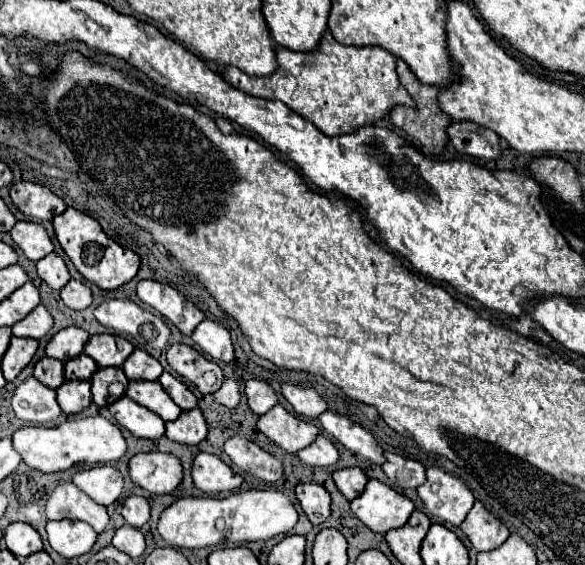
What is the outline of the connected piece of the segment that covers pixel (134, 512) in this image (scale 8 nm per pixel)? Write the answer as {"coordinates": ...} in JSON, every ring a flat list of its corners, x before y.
{"coordinates":[[131,495,125,499,123,503,123,509,121,509,121,515,125,517,125,521,131,525,131,527,141,527,149,521,149,501,145,497,137,497,137,495]]}

